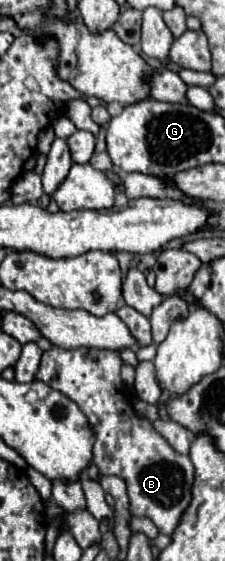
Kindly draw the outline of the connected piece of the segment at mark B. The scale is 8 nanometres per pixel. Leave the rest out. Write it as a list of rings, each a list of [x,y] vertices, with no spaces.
[[[52,347],[44,351],[36,379],[70,397],[90,419],[96,437],[92,461],[102,475],[116,475],[126,481],[130,513],[136,517],[148,517],[160,533],[170,535],[176,529],[176,523],[180,523],[180,511],[188,507],[194,479],[192,461],[186,455],[176,453],[148,420],[136,414],[124,398],[120,367],[122,357],[116,351]]]

